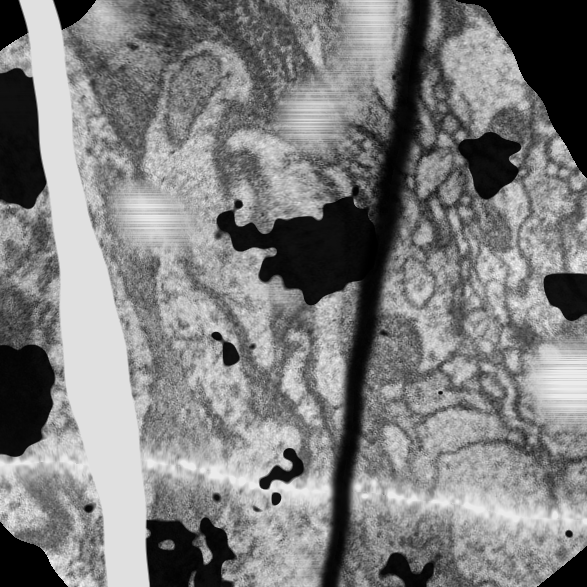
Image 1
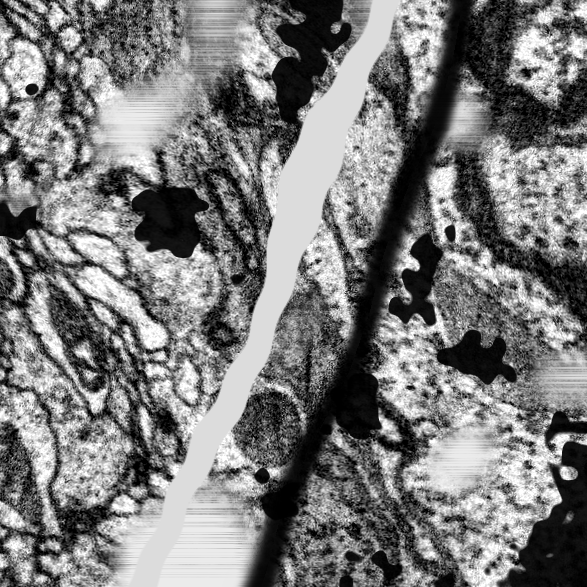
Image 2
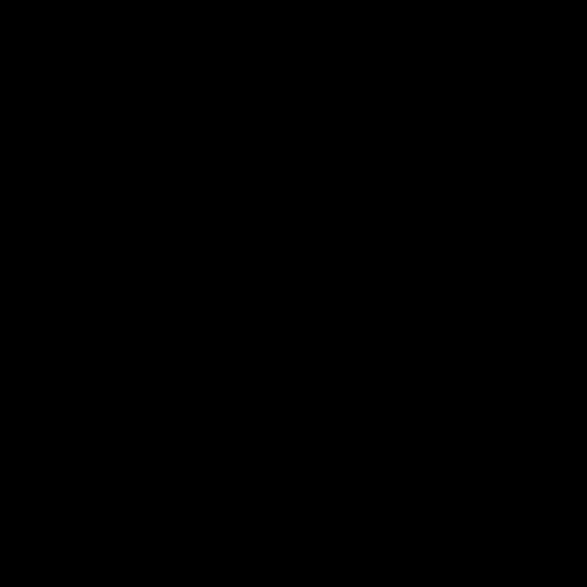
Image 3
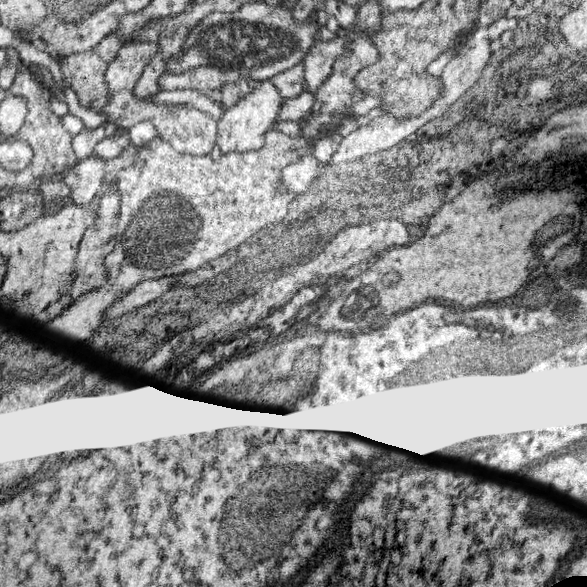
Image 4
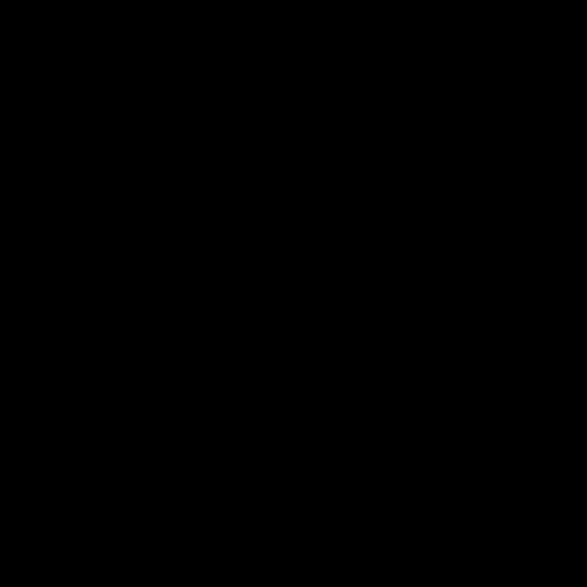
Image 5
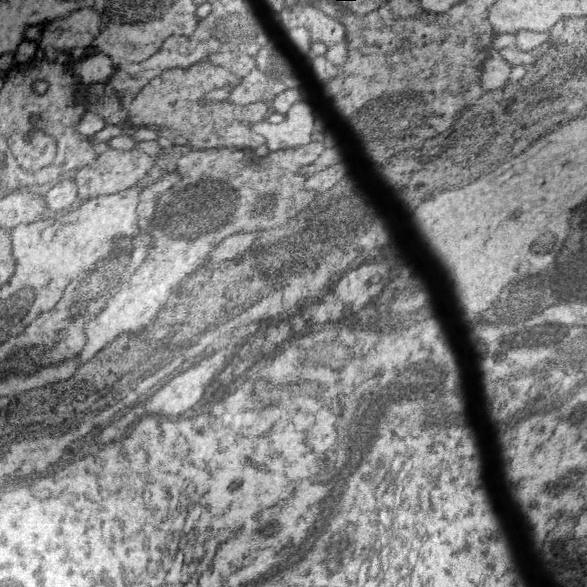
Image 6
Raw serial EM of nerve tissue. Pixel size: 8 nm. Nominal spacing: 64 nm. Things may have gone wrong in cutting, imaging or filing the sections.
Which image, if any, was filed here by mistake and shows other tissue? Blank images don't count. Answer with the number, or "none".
none

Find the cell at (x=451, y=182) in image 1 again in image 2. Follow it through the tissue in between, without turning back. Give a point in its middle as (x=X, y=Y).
(x=109, y=318)

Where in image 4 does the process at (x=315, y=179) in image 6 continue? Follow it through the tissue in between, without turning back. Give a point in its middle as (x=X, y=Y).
(x=300, y=175)

